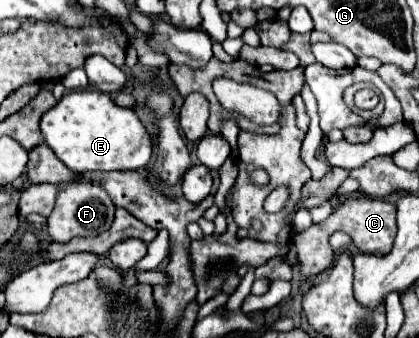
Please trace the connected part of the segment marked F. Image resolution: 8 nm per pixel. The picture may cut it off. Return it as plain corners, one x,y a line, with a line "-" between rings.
72,182
58,192
56,206
48,216
48,234
54,242
68,242
76,236
98,236
106,232
114,220
116,206
100,184
94,182

